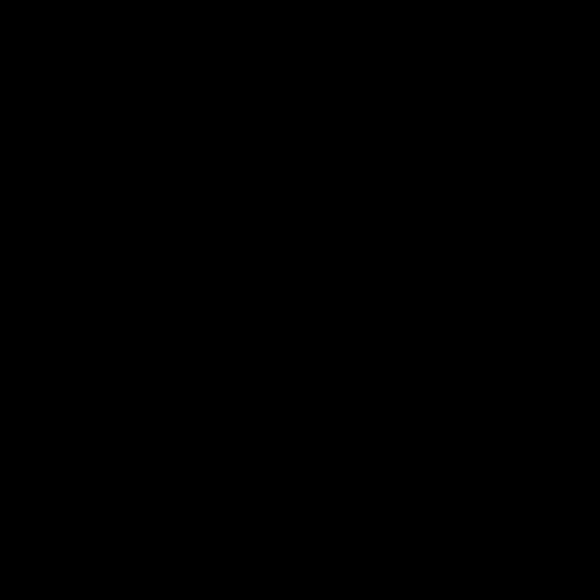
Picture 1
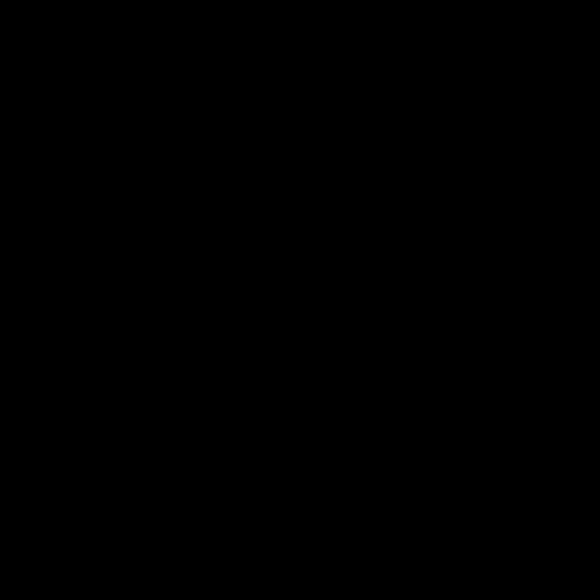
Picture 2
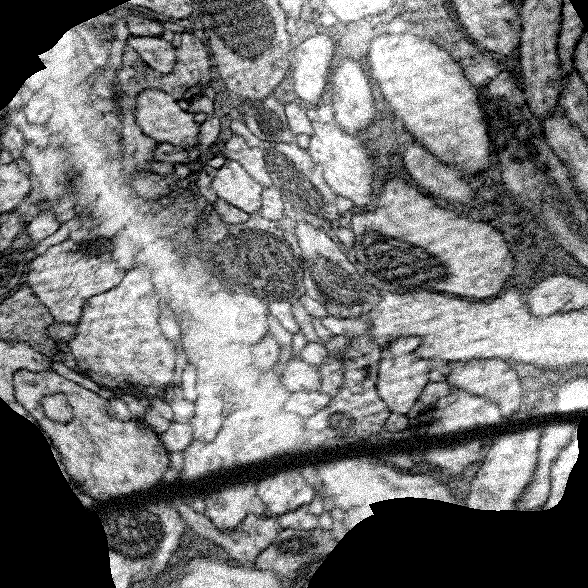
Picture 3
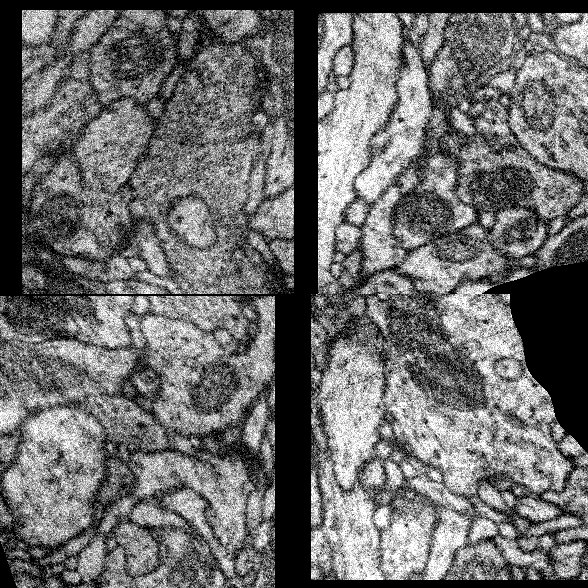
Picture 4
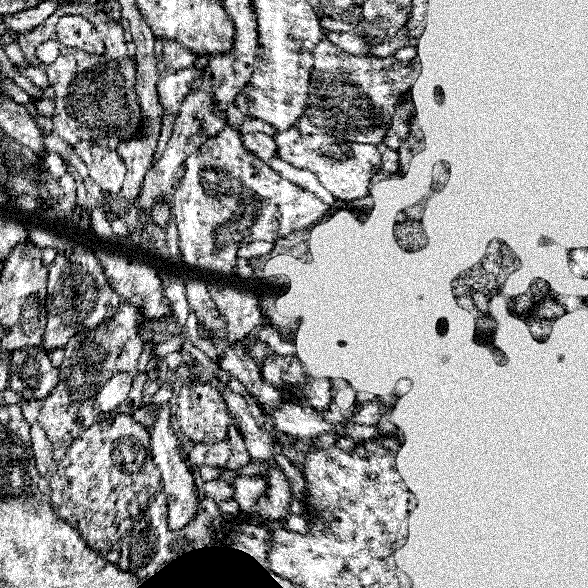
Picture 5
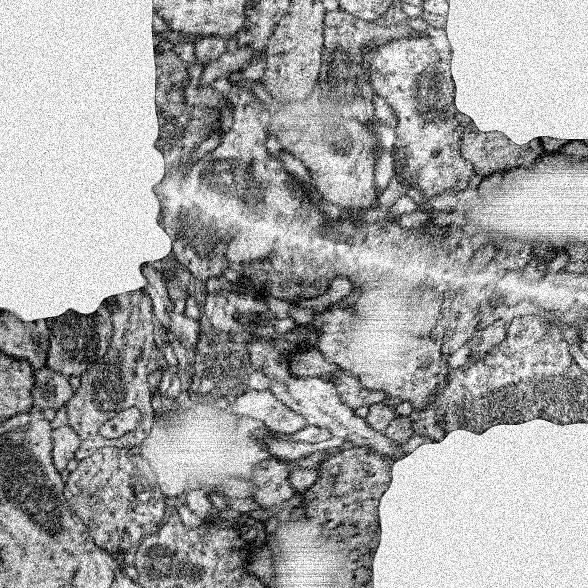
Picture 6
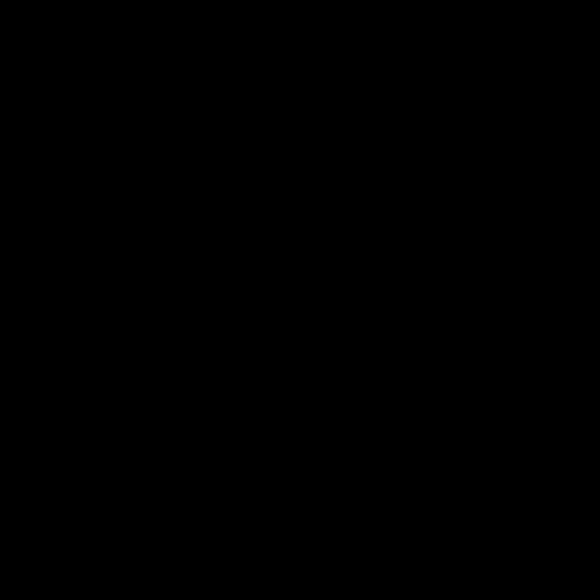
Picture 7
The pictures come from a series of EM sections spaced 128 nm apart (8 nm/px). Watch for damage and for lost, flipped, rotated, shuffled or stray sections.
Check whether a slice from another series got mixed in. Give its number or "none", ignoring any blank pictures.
3

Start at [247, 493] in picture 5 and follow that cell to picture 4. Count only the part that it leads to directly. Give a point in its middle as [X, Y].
[488, 492]

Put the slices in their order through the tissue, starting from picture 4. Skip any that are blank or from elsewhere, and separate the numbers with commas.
4, 5, 6

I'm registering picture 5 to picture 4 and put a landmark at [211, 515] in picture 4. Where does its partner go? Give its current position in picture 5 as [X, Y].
[127, 151]

